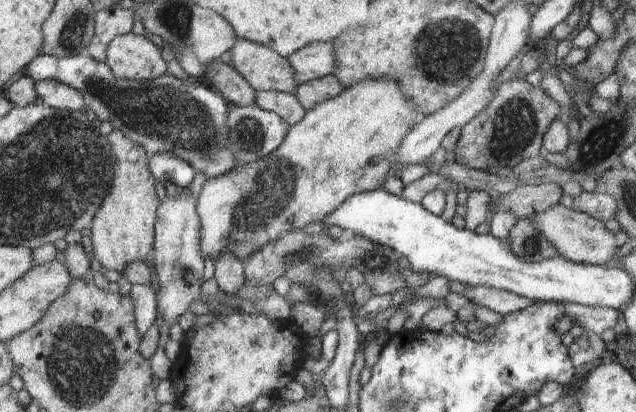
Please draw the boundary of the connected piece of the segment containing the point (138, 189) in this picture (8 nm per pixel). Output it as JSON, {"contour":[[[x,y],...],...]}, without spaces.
{"contour":[[[113,130],[106,136],[108,152],[115,156],[115,172],[111,180],[111,188],[100,204],[91,224],[91,240],[93,252],[101,263],[101,267],[116,270],[124,275],[123,268],[129,264],[148,263],[148,254],[153,254],[154,227],[159,196],[155,190],[155,178],[149,170],[149,156],[147,152],[128,140],[119,130]]]}

